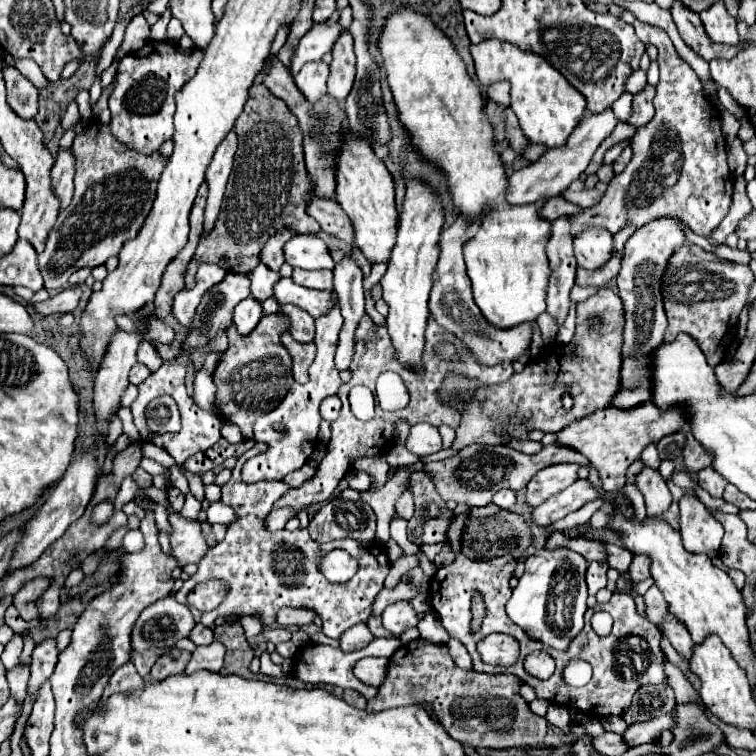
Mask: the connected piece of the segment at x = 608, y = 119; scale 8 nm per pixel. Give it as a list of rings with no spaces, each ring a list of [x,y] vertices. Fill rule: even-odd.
[[[611,109],[599,113],[599,115],[589,115],[581,125],[577,125],[573,129],[573,133],[569,135],[567,143],[555,149],[547,149],[535,163],[515,171],[509,177],[509,195],[507,201],[513,205],[521,205],[521,203],[535,203],[541,197],[555,197],[561,191],[565,191],[573,181],[577,181],[581,177],[581,173],[587,169],[595,149],[599,147],[599,143],[611,135],[613,127],[617,125],[617,119],[613,115]]]

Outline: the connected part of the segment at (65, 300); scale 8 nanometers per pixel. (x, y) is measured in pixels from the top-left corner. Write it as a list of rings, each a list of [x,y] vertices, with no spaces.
[[[67,287],[59,291],[55,297],[49,297],[43,303],[35,303],[35,309],[43,315],[59,315],[59,313],[71,313],[81,299],[79,287]]]

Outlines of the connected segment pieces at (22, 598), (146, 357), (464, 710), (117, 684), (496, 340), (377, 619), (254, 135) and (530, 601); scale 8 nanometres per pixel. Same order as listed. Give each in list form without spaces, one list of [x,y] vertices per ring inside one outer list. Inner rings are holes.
[[[37,577],[37,579],[27,581],[27,585],[23,585],[13,595],[13,605],[25,621],[31,621],[31,619],[39,617],[37,609],[35,609],[35,599],[47,589],[47,585],[49,585],[49,581],[45,577]]]
[[[143,341],[143,345],[139,345],[137,361],[139,361],[139,363],[143,363],[143,365],[147,365],[151,371],[159,369],[159,367],[161,367],[161,363],[163,363],[163,359],[159,357],[159,353],[157,353],[155,345],[153,345],[153,343],[149,343],[149,341]]]
[[[423,639],[401,645],[389,659],[387,677],[375,699],[367,701],[367,711],[385,711],[403,705],[431,703],[445,731],[475,749],[479,747],[523,747],[541,745],[547,735],[547,719],[533,715],[529,703],[519,695],[521,681],[515,675],[489,675],[465,671],[455,665],[445,645]],[[505,701],[513,711],[505,711]]]
[[[129,661],[125,663],[123,667],[119,667],[111,679],[109,679],[109,685],[107,689],[103,691],[103,697],[109,697],[113,693],[125,693],[125,691],[131,691],[131,689],[141,689],[143,687],[143,679],[141,675],[137,673],[135,665]]]
[[[455,219],[455,223],[441,233],[439,241],[439,261],[433,271],[433,289],[429,297],[429,311],[443,329],[449,333],[455,333],[467,345],[467,349],[473,353],[475,361],[493,367],[499,363],[513,363],[519,359],[525,359],[531,349],[531,339],[533,339],[533,323],[527,321],[523,325],[515,325],[511,329],[499,329],[491,325],[481,309],[475,305],[473,293],[471,293],[471,281],[465,271],[465,261],[463,261],[463,243],[467,241],[465,237],[471,237],[471,225],[465,225],[461,219]]]
[[[370,616],[367,625],[369,625],[369,629],[371,629],[371,633],[375,637],[391,637],[391,633],[383,629],[381,616]]]
[[[251,87],[247,105],[237,117],[235,133],[239,137],[235,169],[227,181],[215,229],[207,233],[207,237],[199,237],[195,257],[187,265],[184,274],[187,289],[194,287],[197,267],[205,261],[219,263],[227,273],[245,275],[257,267],[263,245],[279,229],[291,229],[295,233],[319,231],[319,225],[305,213],[313,183],[303,161],[303,135],[299,121],[291,115],[287,103],[277,99],[267,87]]]
[[[567,547],[539,549],[525,561],[525,573],[507,603],[507,615],[513,623],[525,629],[533,639],[543,641],[555,649],[565,649],[581,629],[587,611],[587,559]]]

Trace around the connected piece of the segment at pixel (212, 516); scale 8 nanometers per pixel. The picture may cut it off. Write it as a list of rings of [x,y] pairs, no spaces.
[[[215,501],[215,503],[209,503],[209,509],[207,509],[207,523],[229,523],[233,519],[233,511],[223,505],[221,501]]]

